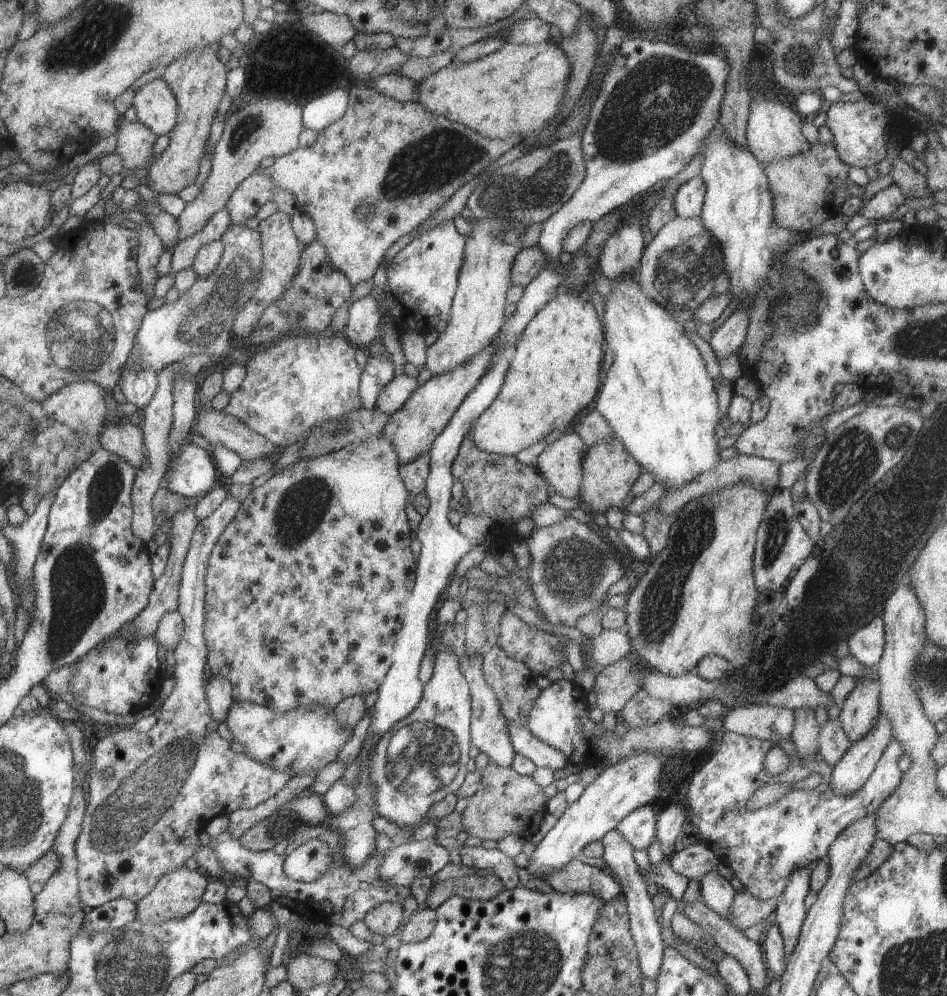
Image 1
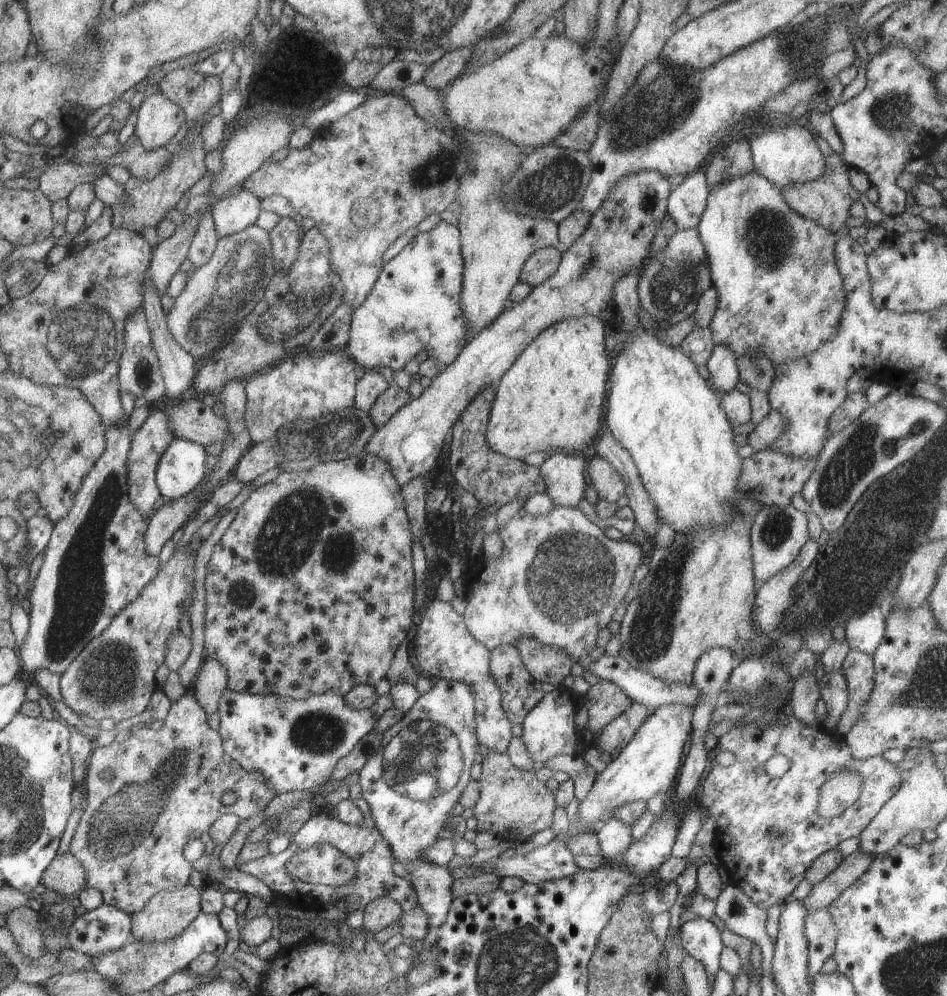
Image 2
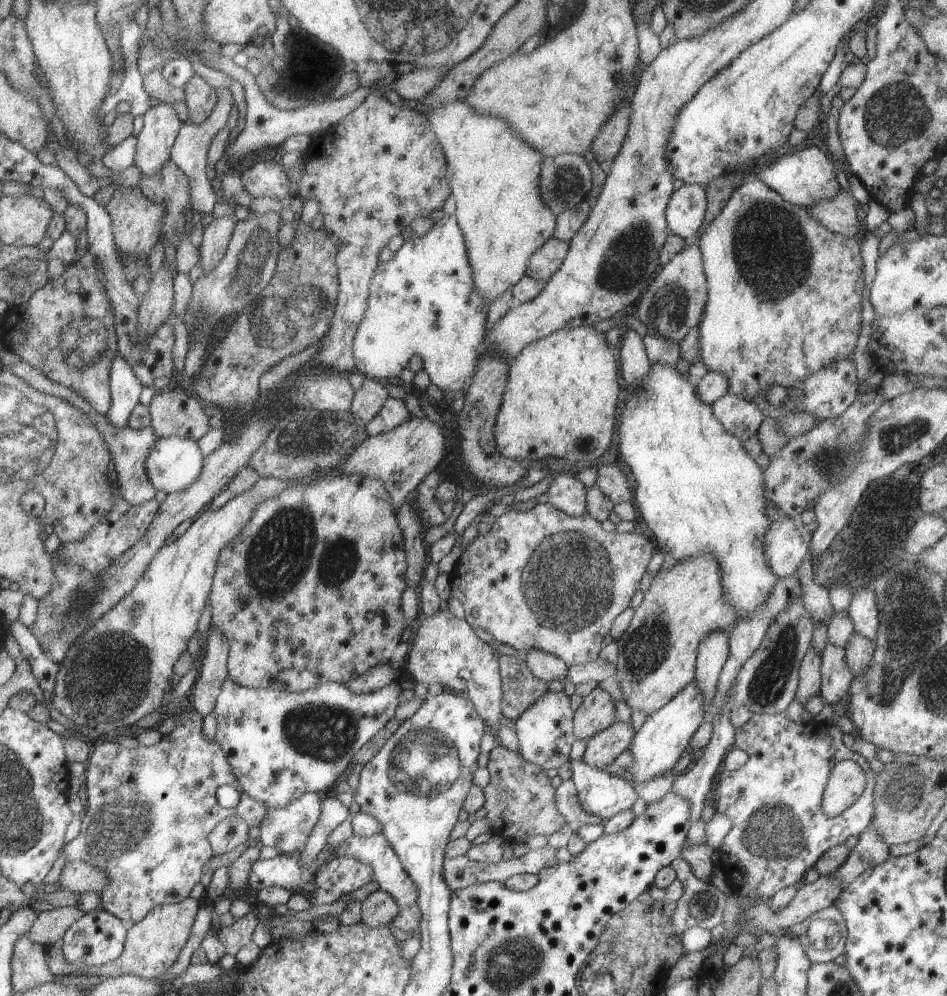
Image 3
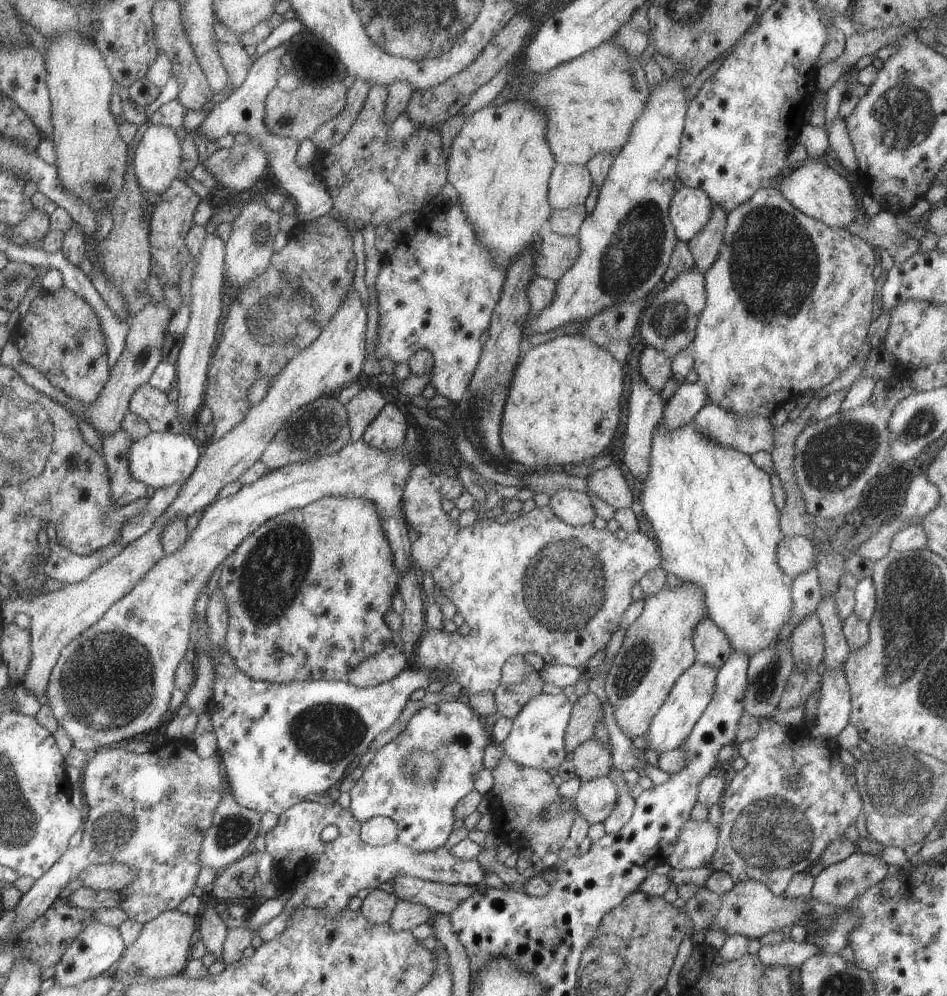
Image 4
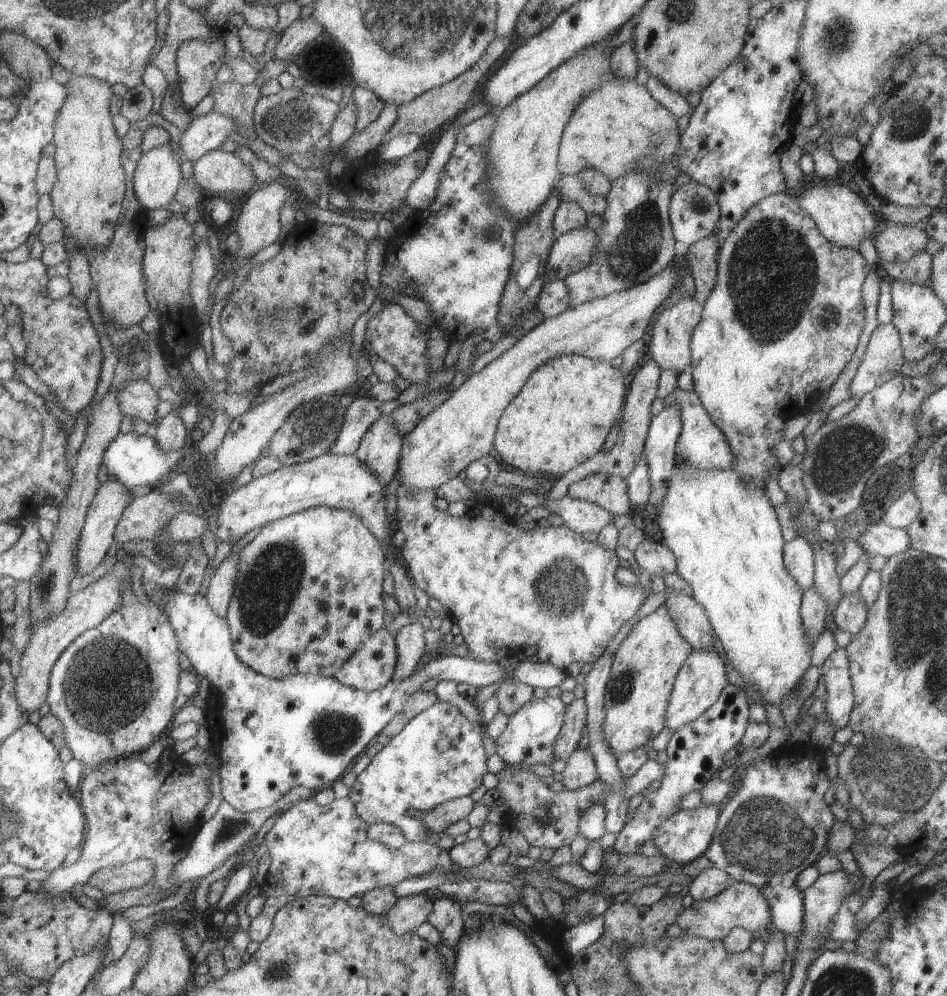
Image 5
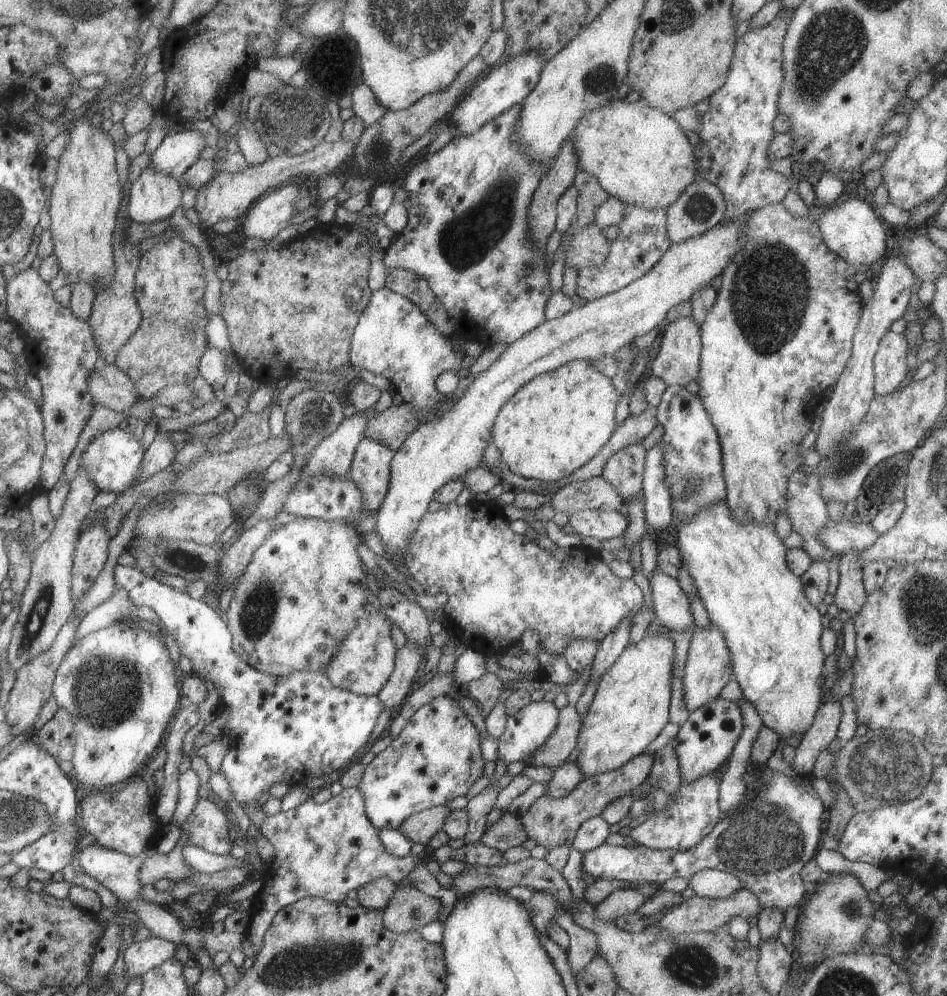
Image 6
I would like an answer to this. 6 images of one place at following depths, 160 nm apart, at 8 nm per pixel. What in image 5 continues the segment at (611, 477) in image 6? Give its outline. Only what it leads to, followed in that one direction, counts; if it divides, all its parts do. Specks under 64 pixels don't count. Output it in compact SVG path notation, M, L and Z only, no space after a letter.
M652 359L649 360L639 368L631 381L630 390L626 393L626 400L624 400L624 408L622 410L622 421L617 440L610 450L606 452L598 451L592 458L585 460L582 464L575 466L569 470L565 475L559 477L558 480L551 486L547 492L547 499L561 499L567 494L568 487L583 478L604 473L615 477L620 477L626 480L629 474L635 469L637 459L643 454L645 447L645 440L651 421L651 406L653 400L657 397L657 386L661 375L661 368Z

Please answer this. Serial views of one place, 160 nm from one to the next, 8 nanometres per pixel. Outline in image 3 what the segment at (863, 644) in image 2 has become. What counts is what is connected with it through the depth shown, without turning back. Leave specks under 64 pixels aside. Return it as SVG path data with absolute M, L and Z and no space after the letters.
M857 588L847 613L852 619L854 630L874 641L880 624L879 608L874 592L868 588Z

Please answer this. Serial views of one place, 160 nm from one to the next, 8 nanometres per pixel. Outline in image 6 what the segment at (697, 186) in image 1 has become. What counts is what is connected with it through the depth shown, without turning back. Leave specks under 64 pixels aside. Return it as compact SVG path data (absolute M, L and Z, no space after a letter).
M698 177L665 211L667 212L667 235L673 243L704 234L725 218L726 201L723 192L706 178Z

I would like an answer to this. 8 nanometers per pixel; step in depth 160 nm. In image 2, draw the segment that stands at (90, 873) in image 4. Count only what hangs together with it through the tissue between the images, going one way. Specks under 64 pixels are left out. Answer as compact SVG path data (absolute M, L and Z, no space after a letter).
M64 853L51 862L41 884L58 895L75 898L88 886L88 874L83 863L72 853Z

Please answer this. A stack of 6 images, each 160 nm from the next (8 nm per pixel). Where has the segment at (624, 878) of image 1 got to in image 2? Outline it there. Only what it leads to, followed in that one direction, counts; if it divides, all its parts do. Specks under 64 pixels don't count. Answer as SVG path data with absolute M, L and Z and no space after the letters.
M610 817L595 835L598 837L604 856L608 859L613 859L623 853L633 840L632 826L616 817Z

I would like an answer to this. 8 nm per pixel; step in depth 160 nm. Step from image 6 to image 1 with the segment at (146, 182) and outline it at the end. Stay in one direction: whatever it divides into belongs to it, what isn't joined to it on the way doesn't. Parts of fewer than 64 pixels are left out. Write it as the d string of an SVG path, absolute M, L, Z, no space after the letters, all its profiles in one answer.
M162 77L145 84L135 92L133 105L138 122L158 136L168 135L180 120L178 100Z

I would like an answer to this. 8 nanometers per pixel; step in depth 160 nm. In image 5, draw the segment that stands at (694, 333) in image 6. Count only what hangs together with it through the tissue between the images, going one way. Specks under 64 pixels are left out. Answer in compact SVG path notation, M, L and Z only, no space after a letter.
M693 296L685 297L671 307L662 308L656 314L652 323L652 340L648 344L648 357L661 368L669 370L678 376L690 369L690 341L694 328L700 322L704 304L699 303Z

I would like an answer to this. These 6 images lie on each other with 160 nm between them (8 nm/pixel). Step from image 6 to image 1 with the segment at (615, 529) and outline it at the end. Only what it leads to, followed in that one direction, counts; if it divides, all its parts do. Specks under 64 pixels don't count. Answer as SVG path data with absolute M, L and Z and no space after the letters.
M571 429L548 444L538 456L536 469L552 490L564 498L579 498L582 484L582 460L589 448Z

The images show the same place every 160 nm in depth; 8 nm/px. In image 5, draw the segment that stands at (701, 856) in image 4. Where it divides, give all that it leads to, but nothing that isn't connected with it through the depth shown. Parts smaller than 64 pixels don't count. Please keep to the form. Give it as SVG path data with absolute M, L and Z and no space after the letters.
M702 803L693 809L681 809L676 811L671 817L662 821L655 830L654 842L660 854L666 858L683 865L702 856L710 843L717 829L717 820L721 811L721 806Z

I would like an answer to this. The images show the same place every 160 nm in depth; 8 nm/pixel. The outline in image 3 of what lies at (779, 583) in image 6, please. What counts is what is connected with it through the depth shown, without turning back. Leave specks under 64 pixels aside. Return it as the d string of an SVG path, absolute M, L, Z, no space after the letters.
M651 365L650 372L641 383L639 390L636 393L631 393L631 395L632 398L626 401L624 410L621 410L621 424L616 436L620 439L620 460L630 466L630 470L634 478L636 478L636 489L634 490L633 497L634 502L636 502L635 508L638 508L637 512L640 512L642 518L644 518L644 522L648 524L648 528L650 528L650 532L654 534L656 540L655 545L657 549L651 558L648 572L656 572L661 569L662 562L664 562L664 552L670 552L678 563L686 560L688 557L708 553L717 560L717 564L720 567L724 600L735 609L735 613L740 618L740 621L748 619L755 613L756 609L760 609L767 602L767 598L771 596L771 590L773 586L776 586L778 578L767 565L764 550L765 534L772 521L766 515L766 509L770 507L770 502L765 493L763 469L760 468L756 461L754 461L755 458L744 448L741 440L737 439L727 430L724 430L722 423L716 420L711 405L703 403L697 397L695 386L690 383L689 379L685 379L675 367Z

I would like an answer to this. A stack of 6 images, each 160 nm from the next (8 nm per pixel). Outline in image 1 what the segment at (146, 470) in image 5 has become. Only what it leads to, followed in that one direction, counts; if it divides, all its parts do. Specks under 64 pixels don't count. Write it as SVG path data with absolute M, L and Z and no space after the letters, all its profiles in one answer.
M184 443L167 472L168 490L185 497L204 496L214 482L217 482L216 466L210 453L197 445Z

